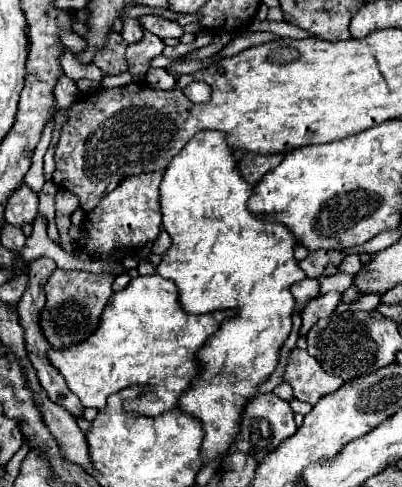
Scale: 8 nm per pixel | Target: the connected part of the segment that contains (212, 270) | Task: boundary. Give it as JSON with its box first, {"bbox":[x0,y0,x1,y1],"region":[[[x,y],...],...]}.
{"bbox":[156,130,306,460],"region":[[[220,130],[196,132],[188,144],[172,158],[160,184],[162,224],[172,236],[172,248],[164,254],[156,272],[162,278],[170,278],[178,286],[180,304],[184,304],[186,312],[238,308],[234,322],[226,324],[226,328],[220,328],[216,336],[212,336],[200,350],[202,372],[178,400],[178,408],[182,412],[200,418],[204,424],[204,460],[220,458],[228,452],[234,436],[238,434],[236,424],[240,420],[244,404],[256,394],[256,386],[274,372],[278,364],[278,352],[292,330],[294,296],[290,292],[290,286],[306,278],[294,258],[296,238],[290,228],[286,224],[260,218],[246,208],[252,190],[254,186],[250,186],[244,176],[240,176],[234,148],[226,142],[224,132]]]}

